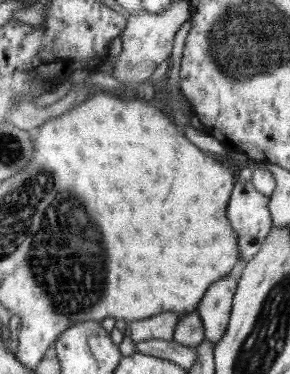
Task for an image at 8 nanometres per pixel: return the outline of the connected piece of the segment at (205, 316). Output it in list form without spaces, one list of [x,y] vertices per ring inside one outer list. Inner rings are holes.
[[[237,262],[235,268],[225,278],[213,282],[207,288],[207,292],[203,294],[203,298],[195,308],[205,328],[205,340],[209,340],[213,346],[223,338],[227,330],[231,306],[233,306],[233,294],[237,292],[237,282],[243,274],[243,268],[245,262]]]

